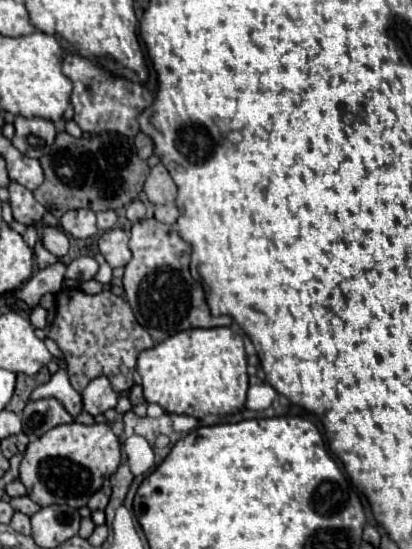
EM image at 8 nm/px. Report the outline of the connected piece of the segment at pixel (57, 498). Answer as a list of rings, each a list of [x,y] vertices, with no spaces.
[[[109,423],[57,425],[29,443],[19,467],[19,481],[39,507],[69,505],[77,509],[87,505],[89,497],[117,471],[119,461],[119,439]]]

